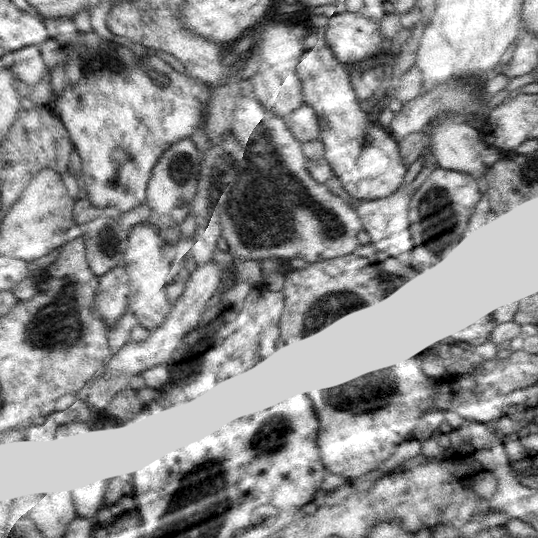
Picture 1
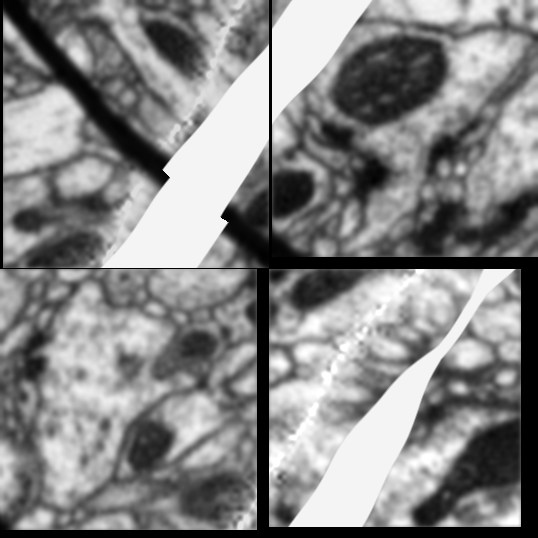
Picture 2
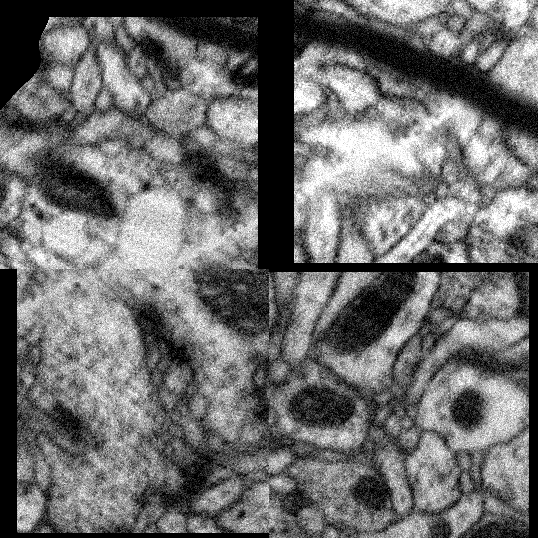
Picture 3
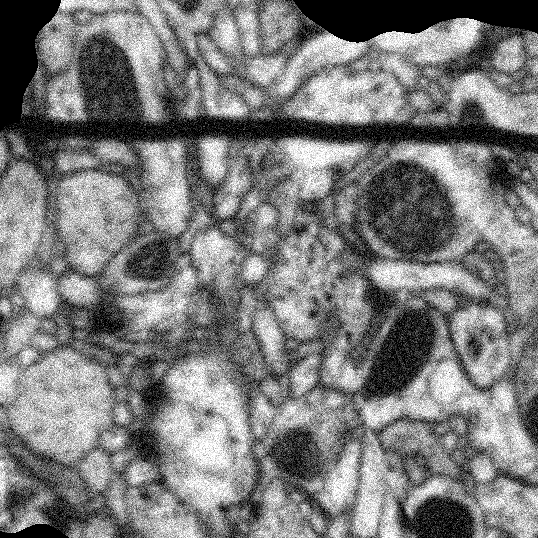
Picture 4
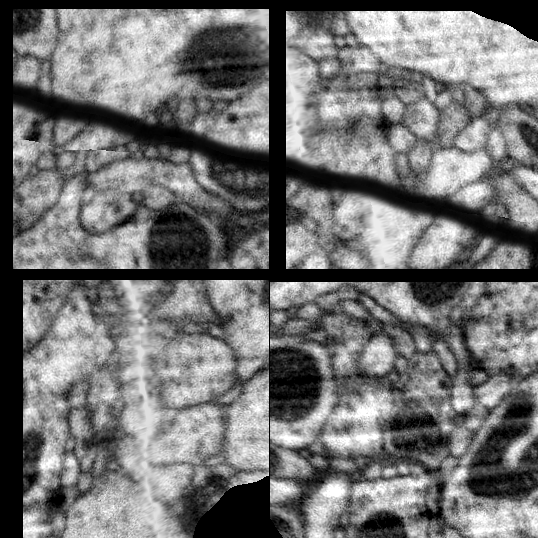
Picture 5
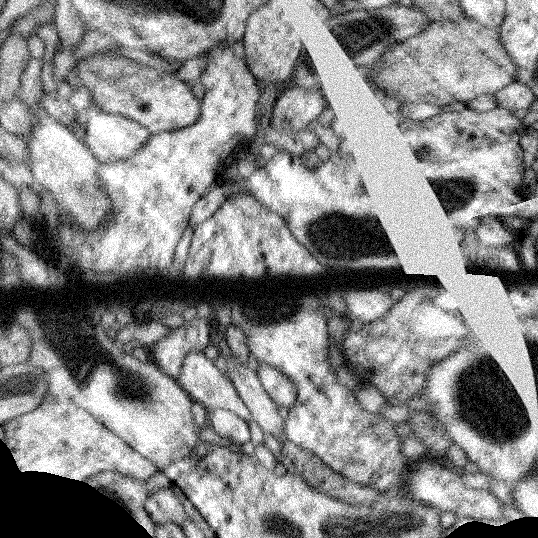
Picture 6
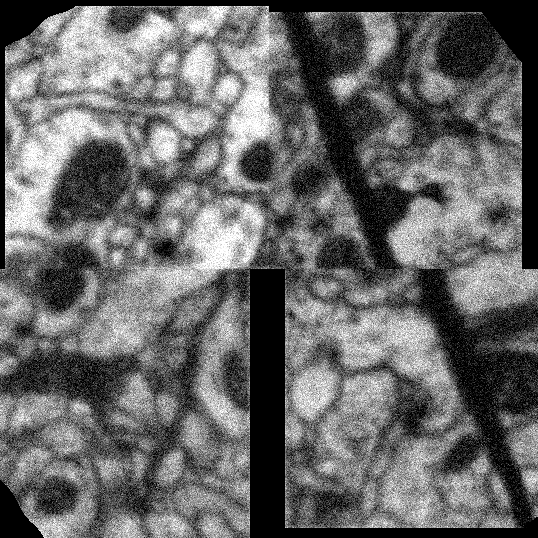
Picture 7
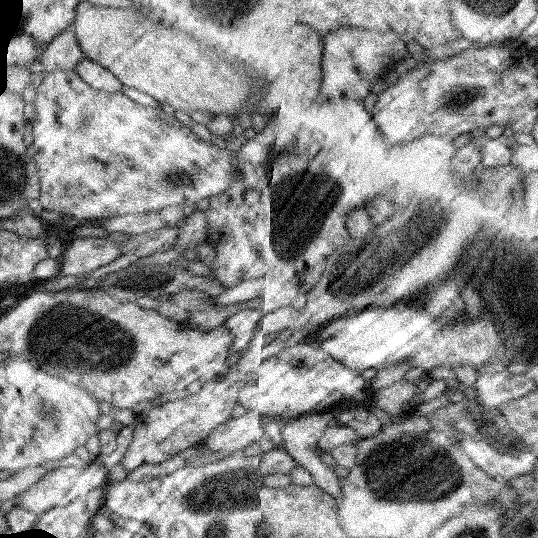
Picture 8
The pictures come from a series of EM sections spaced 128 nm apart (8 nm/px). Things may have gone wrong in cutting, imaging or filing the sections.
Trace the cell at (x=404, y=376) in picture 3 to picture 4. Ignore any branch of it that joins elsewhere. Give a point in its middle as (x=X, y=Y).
(x=408, y=438)

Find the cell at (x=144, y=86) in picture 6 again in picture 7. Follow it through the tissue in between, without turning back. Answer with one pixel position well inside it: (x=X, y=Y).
(x=349, y=435)

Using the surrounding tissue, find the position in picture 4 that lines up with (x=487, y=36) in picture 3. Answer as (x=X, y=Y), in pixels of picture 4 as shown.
(x=19, y=347)

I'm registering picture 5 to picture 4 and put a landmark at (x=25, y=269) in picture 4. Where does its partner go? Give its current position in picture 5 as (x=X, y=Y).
(x=208, y=438)

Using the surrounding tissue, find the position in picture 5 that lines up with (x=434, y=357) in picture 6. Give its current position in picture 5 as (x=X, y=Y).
(x=321, y=364)

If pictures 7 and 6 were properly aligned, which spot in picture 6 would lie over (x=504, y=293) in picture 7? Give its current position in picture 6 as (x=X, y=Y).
(x=405, y=56)

